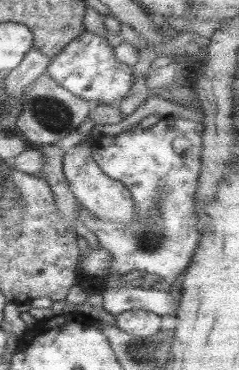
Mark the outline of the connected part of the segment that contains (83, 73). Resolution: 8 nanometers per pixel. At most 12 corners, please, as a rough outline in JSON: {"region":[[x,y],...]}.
{"region":[[82,31],[45,73],[68,93],[116,106],[131,68],[105,38]]}

